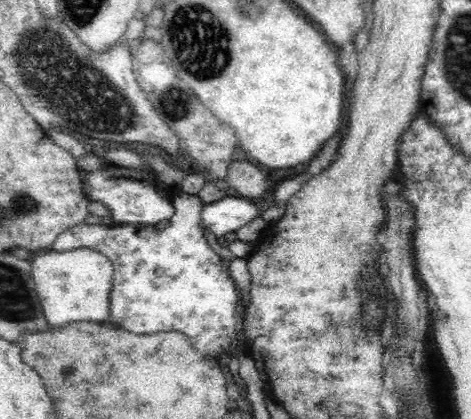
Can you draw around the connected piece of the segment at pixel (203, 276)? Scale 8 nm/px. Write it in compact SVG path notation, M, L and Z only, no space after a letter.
M176 191L172 193L172 205L174 214L163 230L145 224L99 226L83 222L57 236L49 250L69 252L78 248L93 249L111 261L114 277L110 294L110 320L115 328L125 328L133 334L155 334L159 330L179 332L189 339L200 356L217 360L227 355L231 340L235 338L235 313L240 304L240 294L230 270L223 267L223 259L203 237L199 224L205 205L198 195Z

